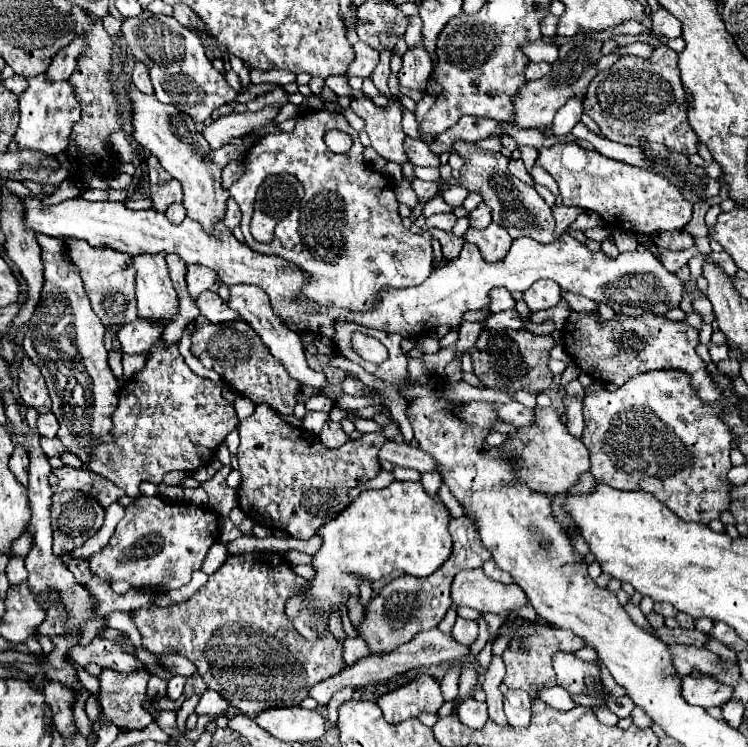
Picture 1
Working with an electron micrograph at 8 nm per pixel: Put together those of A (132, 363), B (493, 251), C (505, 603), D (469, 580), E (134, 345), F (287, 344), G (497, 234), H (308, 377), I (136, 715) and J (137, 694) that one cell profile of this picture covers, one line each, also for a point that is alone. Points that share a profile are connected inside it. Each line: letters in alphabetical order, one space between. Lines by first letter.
A
B G
C D
E
F H
I J

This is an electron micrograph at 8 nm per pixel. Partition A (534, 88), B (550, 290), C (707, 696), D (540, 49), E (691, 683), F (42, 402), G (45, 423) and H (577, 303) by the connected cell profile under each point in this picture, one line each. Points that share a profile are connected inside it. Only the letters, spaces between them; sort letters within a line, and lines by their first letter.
A
B
C E
D
F
G
H

